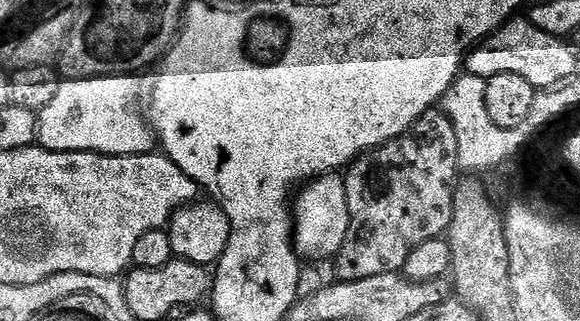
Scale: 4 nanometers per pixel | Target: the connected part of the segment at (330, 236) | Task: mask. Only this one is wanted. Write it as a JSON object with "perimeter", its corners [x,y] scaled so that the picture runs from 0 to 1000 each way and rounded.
{"perimeter":[[[584,539],[557,542],[516,583],[507,617],[507,763],[519,807],[533,804],[538,816],[552,816],[557,804],[578,807],[602,710],[603,648],[593,561]]]}

